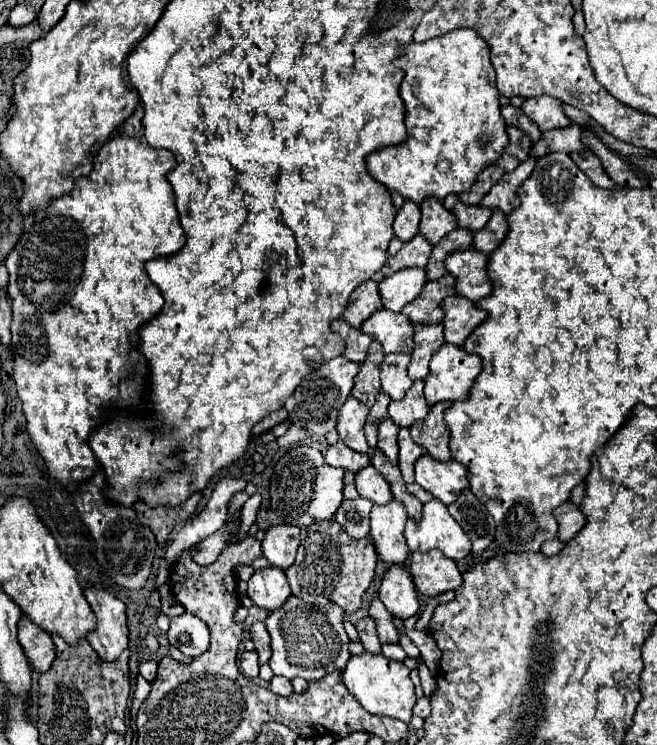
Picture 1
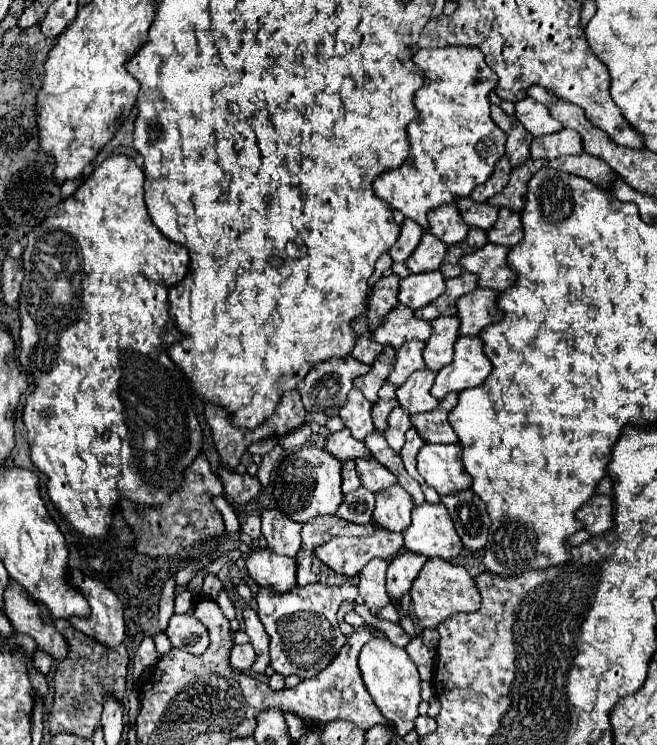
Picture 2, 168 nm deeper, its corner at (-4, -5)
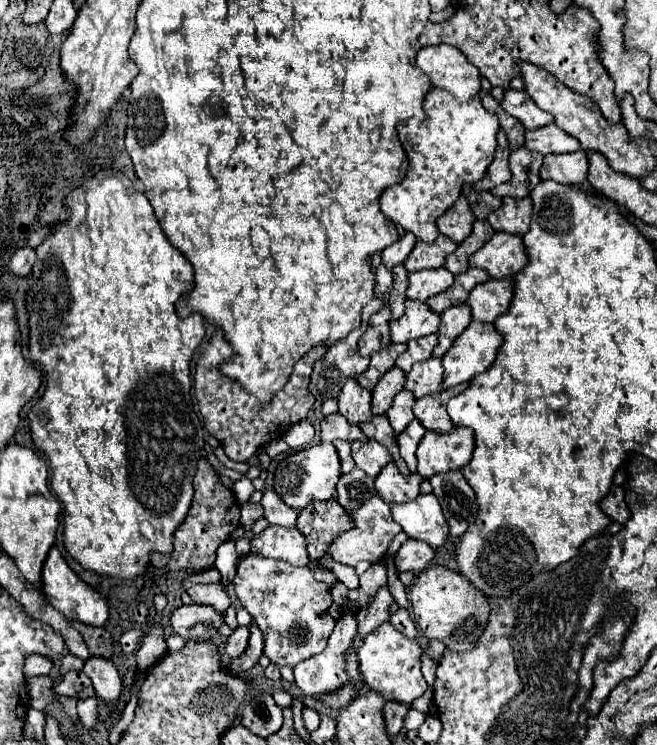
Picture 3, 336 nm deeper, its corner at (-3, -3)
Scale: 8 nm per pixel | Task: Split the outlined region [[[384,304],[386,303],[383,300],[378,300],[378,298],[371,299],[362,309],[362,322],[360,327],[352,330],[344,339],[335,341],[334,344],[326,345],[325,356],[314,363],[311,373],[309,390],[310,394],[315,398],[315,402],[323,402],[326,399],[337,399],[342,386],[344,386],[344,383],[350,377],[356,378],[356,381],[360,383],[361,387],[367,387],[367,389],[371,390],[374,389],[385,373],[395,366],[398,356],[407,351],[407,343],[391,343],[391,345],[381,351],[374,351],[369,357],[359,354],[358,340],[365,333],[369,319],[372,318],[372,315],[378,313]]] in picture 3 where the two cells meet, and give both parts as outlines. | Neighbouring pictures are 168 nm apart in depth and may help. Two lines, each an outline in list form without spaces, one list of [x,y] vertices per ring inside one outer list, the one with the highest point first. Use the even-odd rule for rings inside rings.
[[[378,298],[371,299],[371,301],[369,301],[362,309],[362,322],[360,327],[352,330],[344,339],[335,341],[334,344],[326,345],[325,356],[314,363],[311,373],[309,390],[310,394],[315,398],[315,402],[323,402],[326,401],[326,399],[337,399],[346,380],[350,377],[355,378],[355,376],[366,371],[370,361],[370,356],[366,357],[359,354],[358,340],[360,340],[360,336],[365,333],[369,324],[369,319],[372,318],[372,315],[378,313],[384,304],[386,303],[383,302],[383,300],[378,300]]]
[[[391,343],[381,351],[374,351],[369,355],[368,368],[360,375],[355,376],[356,381],[360,383],[361,387],[374,389],[385,373],[395,366],[398,356],[407,351],[407,347],[407,343]]]

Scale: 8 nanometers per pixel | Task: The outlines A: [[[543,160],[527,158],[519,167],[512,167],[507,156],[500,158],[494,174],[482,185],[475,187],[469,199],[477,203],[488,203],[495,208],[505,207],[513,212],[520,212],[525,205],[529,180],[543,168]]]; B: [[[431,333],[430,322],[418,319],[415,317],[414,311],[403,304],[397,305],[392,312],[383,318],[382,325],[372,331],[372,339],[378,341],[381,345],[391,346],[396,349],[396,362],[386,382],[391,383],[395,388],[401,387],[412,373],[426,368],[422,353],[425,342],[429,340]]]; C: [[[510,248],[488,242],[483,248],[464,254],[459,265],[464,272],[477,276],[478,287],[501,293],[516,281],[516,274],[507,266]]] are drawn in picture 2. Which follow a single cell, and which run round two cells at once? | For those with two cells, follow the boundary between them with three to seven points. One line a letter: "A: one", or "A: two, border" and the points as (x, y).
A: two, border (512, 167), (509, 179), (502, 191), (491, 196), (486, 202)
B: two, border (424, 342), (411, 339), (396, 350)
C: one

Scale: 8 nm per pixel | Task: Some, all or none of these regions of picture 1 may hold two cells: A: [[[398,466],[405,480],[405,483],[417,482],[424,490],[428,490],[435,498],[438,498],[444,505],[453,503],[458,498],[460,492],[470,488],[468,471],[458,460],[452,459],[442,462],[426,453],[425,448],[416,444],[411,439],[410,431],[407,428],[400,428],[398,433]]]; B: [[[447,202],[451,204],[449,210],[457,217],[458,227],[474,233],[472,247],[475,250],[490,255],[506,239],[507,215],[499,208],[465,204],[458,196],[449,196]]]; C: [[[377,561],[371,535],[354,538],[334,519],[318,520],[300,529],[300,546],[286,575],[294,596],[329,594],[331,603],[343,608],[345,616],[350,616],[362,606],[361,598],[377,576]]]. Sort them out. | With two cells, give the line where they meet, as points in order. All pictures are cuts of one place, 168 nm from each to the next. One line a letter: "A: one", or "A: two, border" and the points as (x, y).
A: two, border (425, 453), (413, 464), (414, 480)
B: two, border (493, 209), (490, 218), (483, 227), (474, 233)
C: one

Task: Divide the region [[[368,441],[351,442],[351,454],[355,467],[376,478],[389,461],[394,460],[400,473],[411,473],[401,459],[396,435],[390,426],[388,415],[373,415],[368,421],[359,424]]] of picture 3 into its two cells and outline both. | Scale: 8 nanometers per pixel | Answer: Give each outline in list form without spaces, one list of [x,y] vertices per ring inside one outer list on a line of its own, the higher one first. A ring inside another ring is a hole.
[[[373,415],[368,421],[359,424],[359,427],[368,440],[376,440],[380,445],[386,447],[386,450],[390,451],[392,460],[394,460],[400,473],[404,475],[411,473],[404,459],[401,459],[398,443],[396,441],[397,436],[394,434],[392,426],[390,426],[388,415]]]
[[[372,439],[366,443],[351,442],[351,454],[355,467],[374,478],[392,460],[390,451]]]

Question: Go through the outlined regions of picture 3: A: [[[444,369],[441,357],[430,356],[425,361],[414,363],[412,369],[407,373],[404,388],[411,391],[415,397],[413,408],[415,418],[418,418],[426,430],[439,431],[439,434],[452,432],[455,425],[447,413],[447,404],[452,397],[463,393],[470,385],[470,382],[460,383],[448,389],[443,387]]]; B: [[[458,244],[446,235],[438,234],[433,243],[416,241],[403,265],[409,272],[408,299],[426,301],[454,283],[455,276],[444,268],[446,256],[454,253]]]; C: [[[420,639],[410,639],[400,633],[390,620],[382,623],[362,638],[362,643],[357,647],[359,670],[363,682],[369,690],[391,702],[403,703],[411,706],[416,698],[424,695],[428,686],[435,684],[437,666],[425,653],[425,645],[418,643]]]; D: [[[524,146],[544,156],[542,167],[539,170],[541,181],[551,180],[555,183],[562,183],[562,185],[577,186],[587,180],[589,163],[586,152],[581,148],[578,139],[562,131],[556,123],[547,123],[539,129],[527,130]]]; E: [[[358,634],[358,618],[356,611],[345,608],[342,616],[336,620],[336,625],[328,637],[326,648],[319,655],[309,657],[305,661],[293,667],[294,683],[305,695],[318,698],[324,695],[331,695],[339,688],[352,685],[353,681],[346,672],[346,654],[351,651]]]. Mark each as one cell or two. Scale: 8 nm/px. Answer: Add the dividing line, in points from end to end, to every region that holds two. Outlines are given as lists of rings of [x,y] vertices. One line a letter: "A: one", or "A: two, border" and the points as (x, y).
A: two, border (445, 388), (436, 393), (425, 394), (415, 400)
B: two, border (443, 266), (424, 268), (409, 273)
C: two, border (424, 652), (419, 657), (419, 669), (423, 679), (429, 685)
D: two, border (581, 148), (571, 152), (551, 153), (544, 156)
E: one

